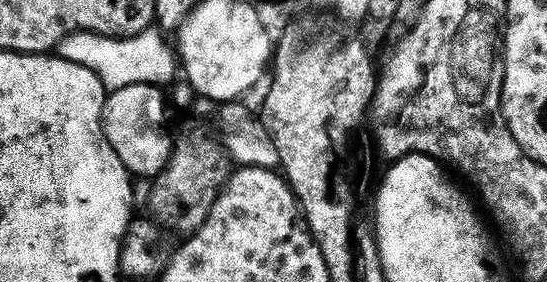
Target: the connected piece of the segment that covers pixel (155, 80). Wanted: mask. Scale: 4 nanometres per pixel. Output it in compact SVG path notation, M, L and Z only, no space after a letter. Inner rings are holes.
M149 28L134 37L114 38L92 31L76 31L66 35L55 48L57 57L80 63L90 68L103 83L105 91L111 92L118 88L126 88L126 84L150 83L166 86L178 72L175 53L166 46L161 36Z

